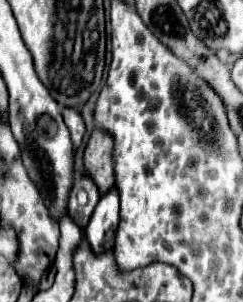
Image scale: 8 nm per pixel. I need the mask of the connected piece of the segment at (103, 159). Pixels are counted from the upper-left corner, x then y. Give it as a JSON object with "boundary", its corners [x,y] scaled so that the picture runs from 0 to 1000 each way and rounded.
{"boundary":[[[416,421],[383,427],[350,487],[350,560],[416,639],[465,619],[465,447],[449,434],[416,434]]]}

